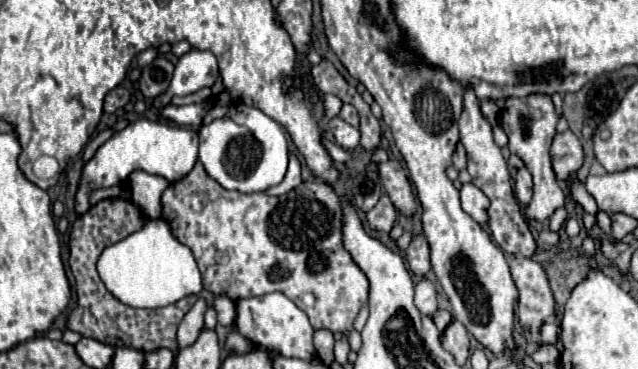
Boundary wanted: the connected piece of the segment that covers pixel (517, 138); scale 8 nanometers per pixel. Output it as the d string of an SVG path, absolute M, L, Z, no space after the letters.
M524 97L524 99L508 99L506 107L502 111L502 127L508 135L508 149L514 151L524 165L528 167L528 171L534 177L534 197L526 209L526 215L532 219L548 219L554 209L564 207L564 193L556 181L556 175L552 171L552 163L550 163L550 145L552 139L556 135L556 113L554 113L554 105L550 97Z

